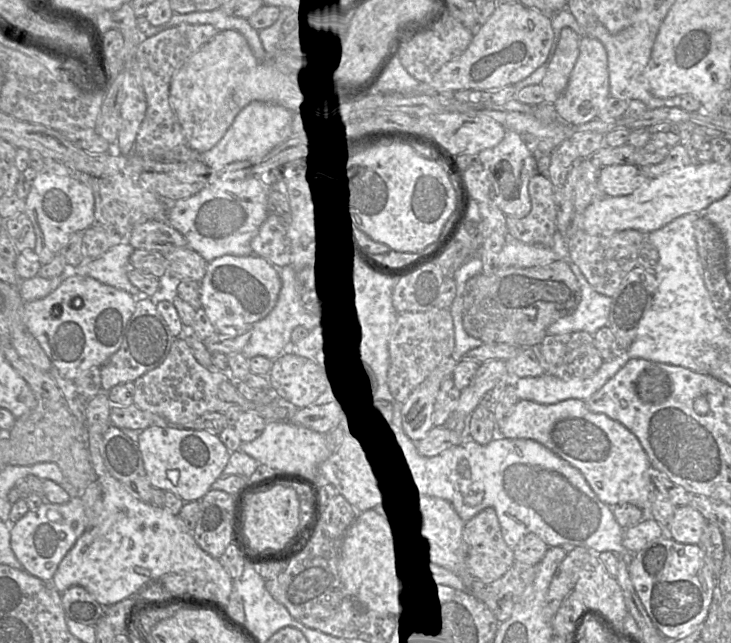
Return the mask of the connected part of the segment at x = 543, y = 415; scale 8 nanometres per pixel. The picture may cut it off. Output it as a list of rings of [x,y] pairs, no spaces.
[[[568,399],[556,404],[539,404],[519,400],[511,412],[497,422],[498,436],[512,439],[534,440],[578,469],[587,483],[604,504],[614,507],[621,503],[633,504],[648,514],[650,510],[650,468],[649,458],[638,438],[624,425],[602,413],[591,412],[585,401]]]

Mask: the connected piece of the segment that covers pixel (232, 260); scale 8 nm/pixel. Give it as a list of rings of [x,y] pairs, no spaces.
[[[224,255],[208,262],[200,281],[201,308],[216,332],[232,332],[242,326],[253,326],[274,308],[281,291],[279,269],[268,260],[249,256]]]

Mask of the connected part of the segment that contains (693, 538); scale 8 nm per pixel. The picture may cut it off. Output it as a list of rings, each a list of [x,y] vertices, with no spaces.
[[[678,506],[667,526],[671,538],[683,544],[699,544],[705,526],[705,517],[691,506]]]

